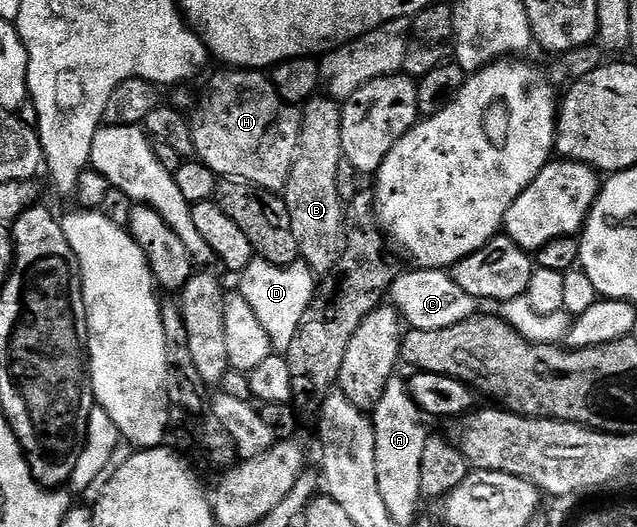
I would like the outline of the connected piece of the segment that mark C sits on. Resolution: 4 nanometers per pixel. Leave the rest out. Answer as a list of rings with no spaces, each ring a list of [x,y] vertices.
[[[411,268],[408,274],[400,273],[391,286],[389,298],[404,323],[412,330],[453,328],[453,324],[461,324],[474,318],[477,313],[477,299],[469,296],[469,292],[461,288],[461,284],[452,280],[446,269]]]

